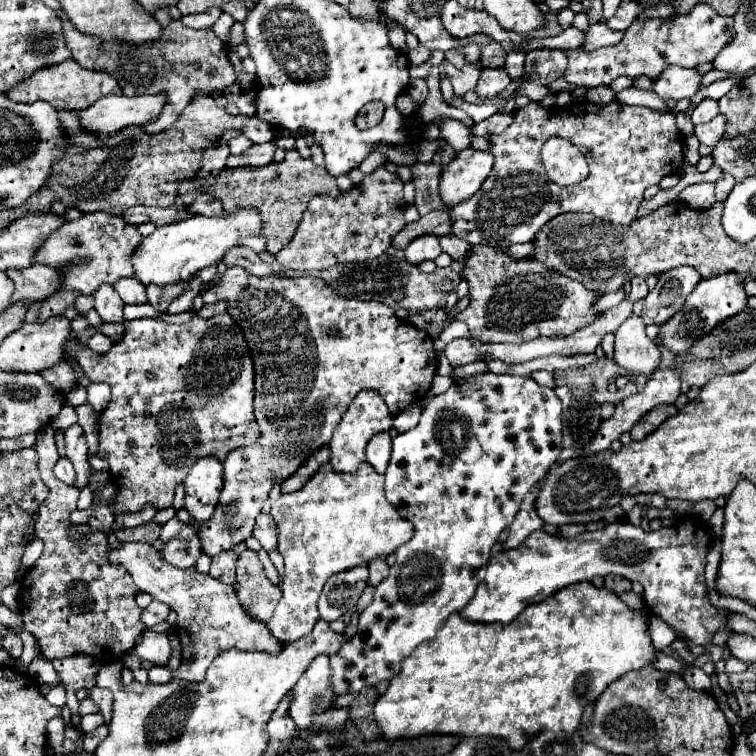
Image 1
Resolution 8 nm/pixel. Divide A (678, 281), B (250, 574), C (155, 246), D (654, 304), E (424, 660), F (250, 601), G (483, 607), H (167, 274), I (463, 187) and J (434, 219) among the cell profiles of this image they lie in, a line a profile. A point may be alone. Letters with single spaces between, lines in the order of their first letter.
A D
B F
C H
E
G
I
J

